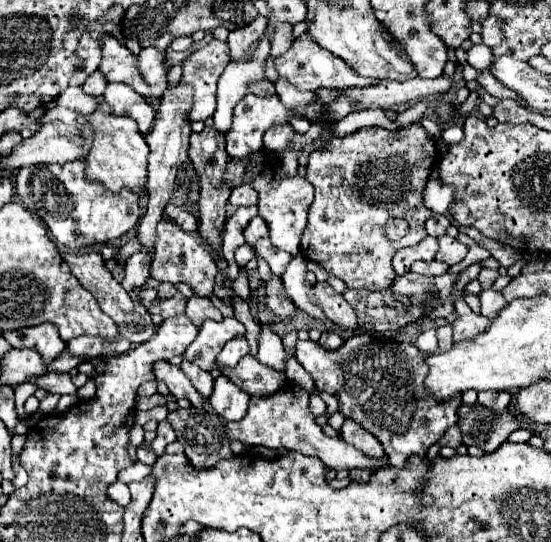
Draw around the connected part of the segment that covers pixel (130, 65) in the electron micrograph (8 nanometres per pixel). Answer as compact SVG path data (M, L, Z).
M102 35L100 43L102 43L100 71L104 73L104 77L108 81L126 83L144 97L150 95L150 89L146 87L146 81L138 71L138 57L110 35Z

